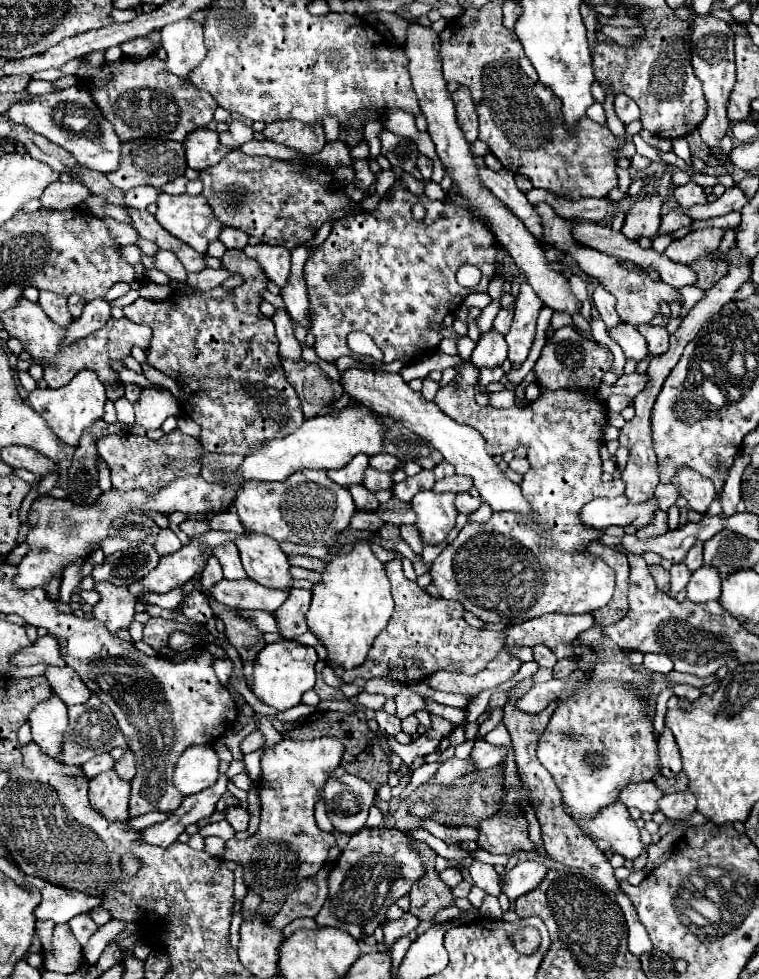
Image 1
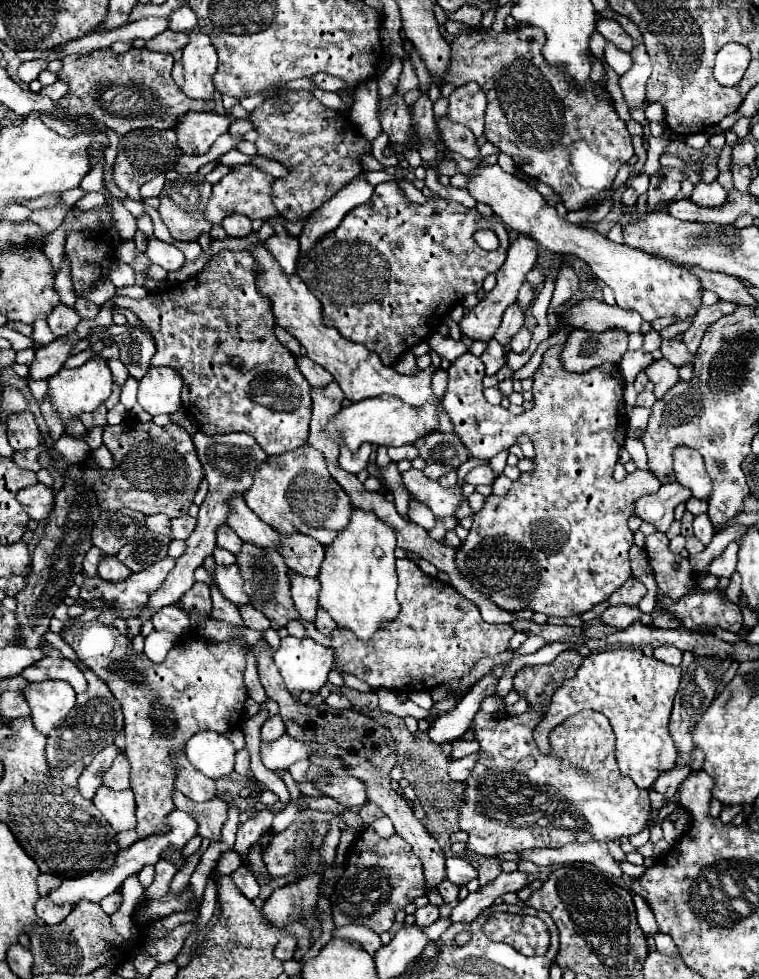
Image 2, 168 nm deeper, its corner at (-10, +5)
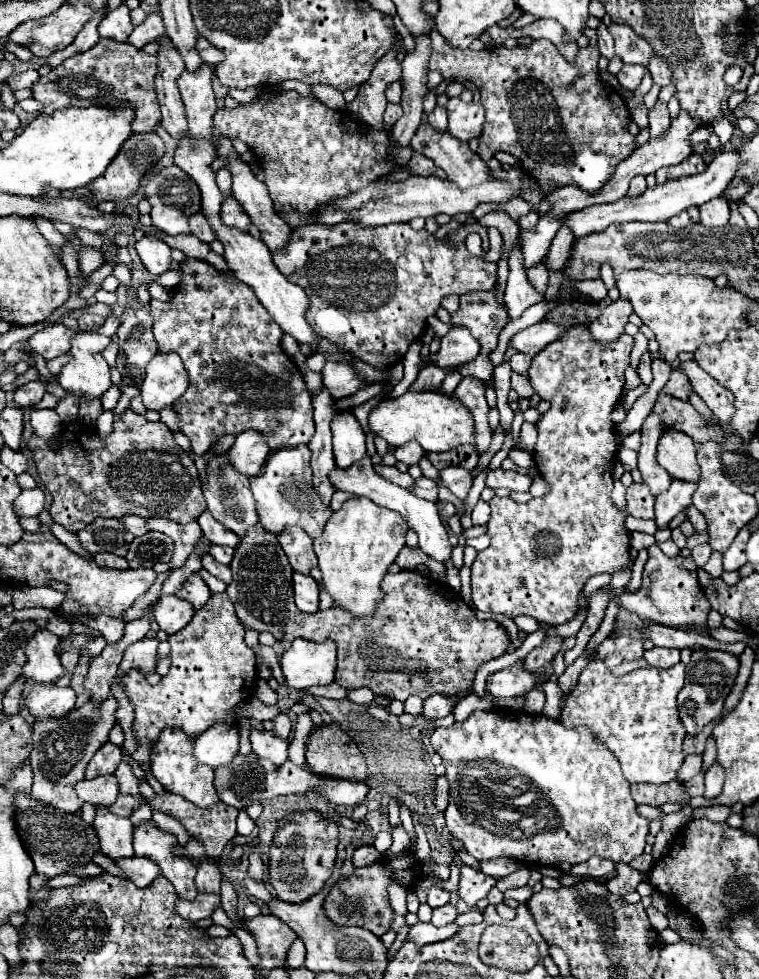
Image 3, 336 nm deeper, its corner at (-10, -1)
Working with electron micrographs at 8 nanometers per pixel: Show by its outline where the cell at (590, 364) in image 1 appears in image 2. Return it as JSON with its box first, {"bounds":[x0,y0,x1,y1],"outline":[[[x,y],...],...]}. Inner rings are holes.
{"bounds":[560,330,628,372],"outline":[[[572,330],[564,344],[560,360],[568,372],[588,372],[606,362],[618,364],[626,350],[628,334],[624,330]]]}

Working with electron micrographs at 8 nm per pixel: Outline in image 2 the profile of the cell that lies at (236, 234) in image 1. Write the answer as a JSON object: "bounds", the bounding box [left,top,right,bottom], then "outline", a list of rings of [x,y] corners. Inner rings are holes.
{"bounds":[222,214,252,238],"outline":[[[230,214],[222,220],[222,228],[226,230],[228,236],[242,238],[242,236],[248,236],[252,232],[252,222],[244,214]]]}

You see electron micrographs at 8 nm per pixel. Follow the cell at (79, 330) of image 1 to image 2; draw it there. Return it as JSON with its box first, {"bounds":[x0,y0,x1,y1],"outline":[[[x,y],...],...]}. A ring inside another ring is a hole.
{"bounds":[30,330,80,380],"outline":[[[74,330],[66,338],[56,338],[48,346],[38,348],[34,362],[30,364],[30,378],[38,380],[38,378],[50,378],[52,374],[56,374],[64,366],[64,362],[70,358],[72,346],[78,344],[78,340],[80,336]]]}

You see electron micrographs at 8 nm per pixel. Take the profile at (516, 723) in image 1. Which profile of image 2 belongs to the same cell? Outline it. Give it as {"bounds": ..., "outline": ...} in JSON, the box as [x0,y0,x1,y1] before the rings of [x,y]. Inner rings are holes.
{"bounds":[514,650,584,714],"outline":[[[578,650],[560,652],[554,662],[542,666],[526,666],[514,676],[514,690],[524,698],[534,714],[548,714],[554,692],[570,678],[582,664],[584,656]]]}

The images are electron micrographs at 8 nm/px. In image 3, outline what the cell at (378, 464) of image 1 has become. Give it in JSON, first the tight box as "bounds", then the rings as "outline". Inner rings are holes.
{"bounds":[394,442,424,466],"outline":[[[410,442],[410,444],[402,444],[402,448],[396,448],[394,456],[396,460],[410,466],[410,464],[418,464],[418,460],[424,456],[424,450],[418,442]]]}

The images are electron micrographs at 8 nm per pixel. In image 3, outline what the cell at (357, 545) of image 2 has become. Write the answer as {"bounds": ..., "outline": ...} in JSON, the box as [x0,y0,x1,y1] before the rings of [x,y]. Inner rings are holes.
{"bounds":[314,498,408,616],"outline":[[[366,498],[346,500],[338,512],[332,512],[322,536],[314,540],[314,552],[324,586],[336,606],[350,610],[354,616],[374,614],[378,600],[384,596],[380,582],[398,552],[406,546],[406,532],[408,524],[398,512],[382,508]]]}

